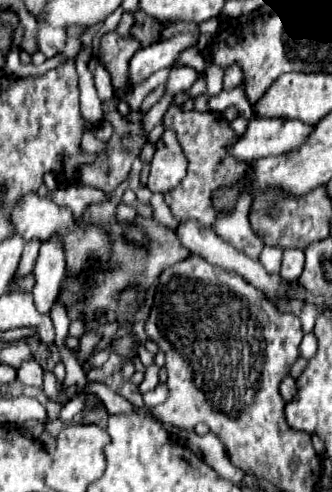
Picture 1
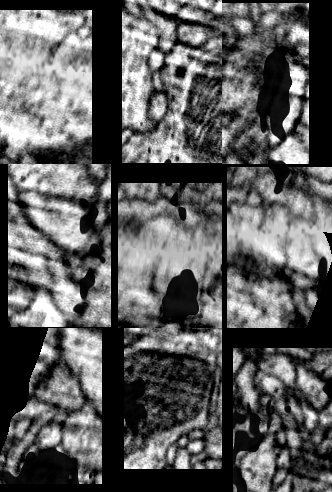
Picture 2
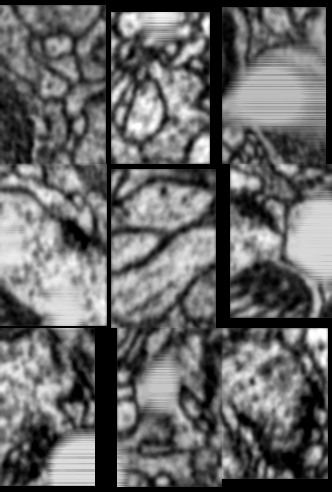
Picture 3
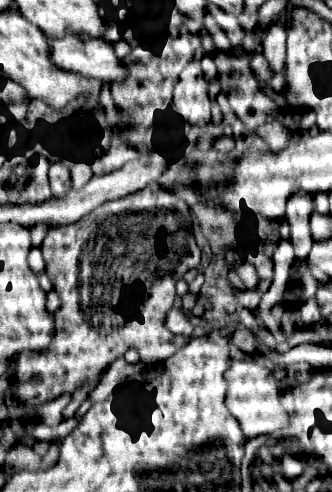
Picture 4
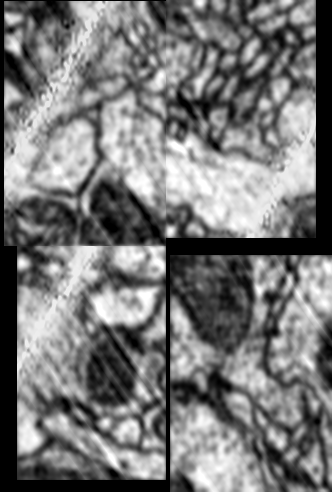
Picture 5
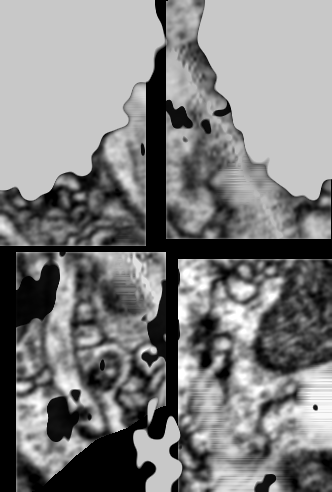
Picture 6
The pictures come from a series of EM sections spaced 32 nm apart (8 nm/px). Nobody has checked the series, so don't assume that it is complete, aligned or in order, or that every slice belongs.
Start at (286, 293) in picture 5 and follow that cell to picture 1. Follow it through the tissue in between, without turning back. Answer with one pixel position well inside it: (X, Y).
(310, 347)

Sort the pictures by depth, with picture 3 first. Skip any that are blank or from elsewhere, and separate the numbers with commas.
3, 2, 1, 4, 6, 5

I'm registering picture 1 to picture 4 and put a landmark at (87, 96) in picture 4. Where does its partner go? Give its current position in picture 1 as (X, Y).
(271, 178)

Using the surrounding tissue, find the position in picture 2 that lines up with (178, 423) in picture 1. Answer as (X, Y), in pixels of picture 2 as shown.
(141, 202)

